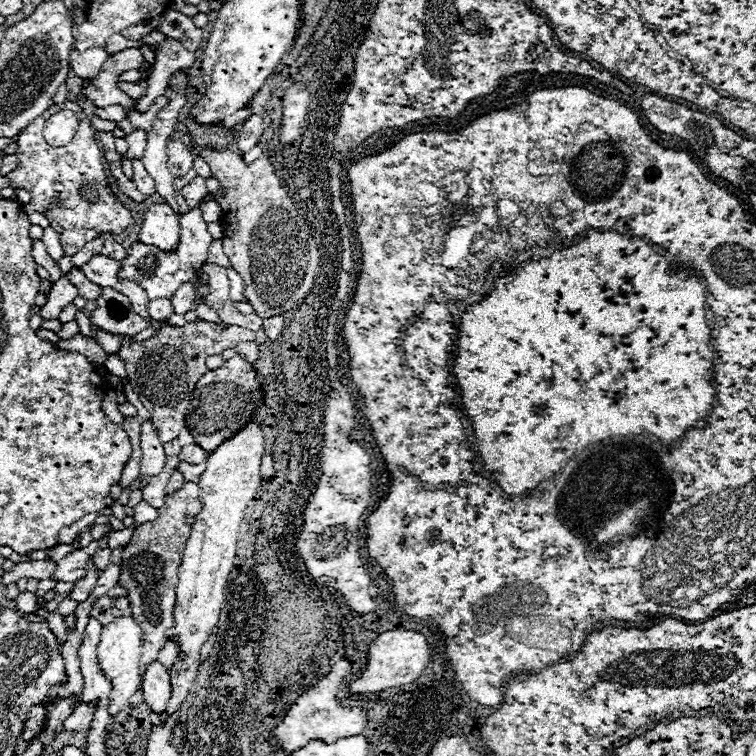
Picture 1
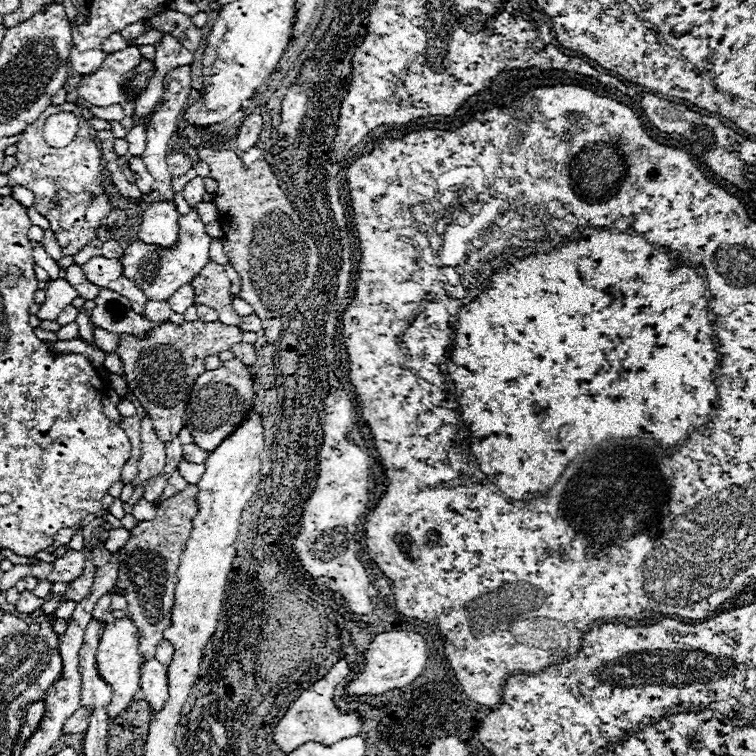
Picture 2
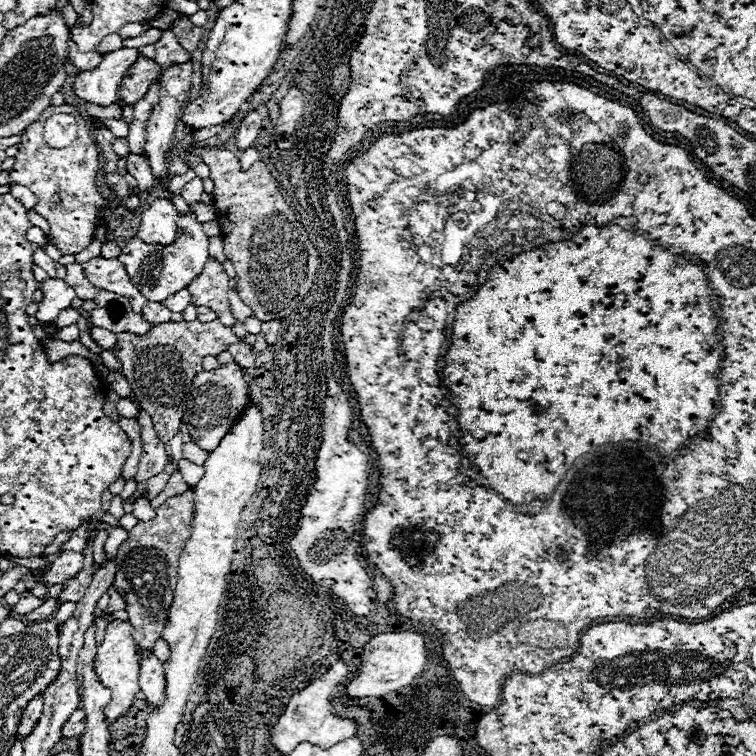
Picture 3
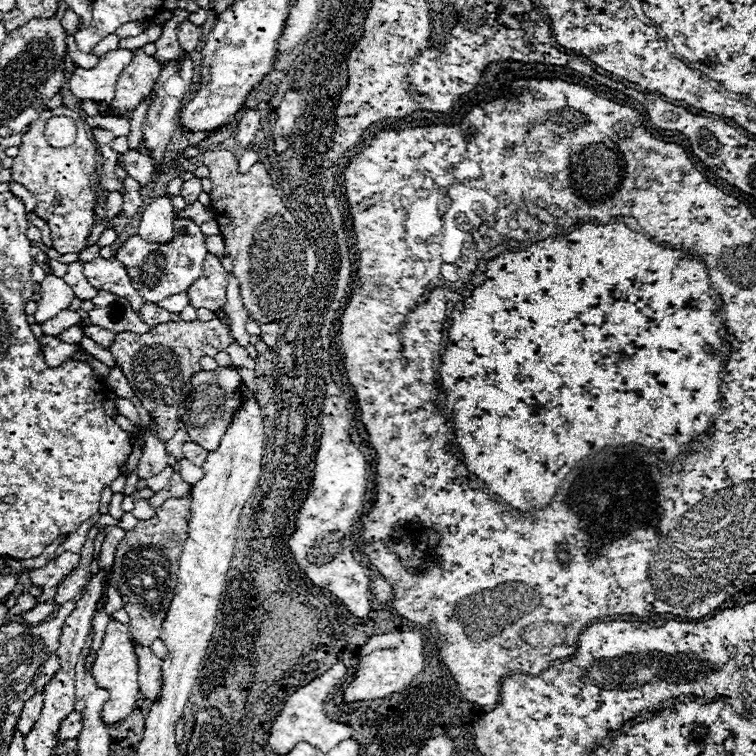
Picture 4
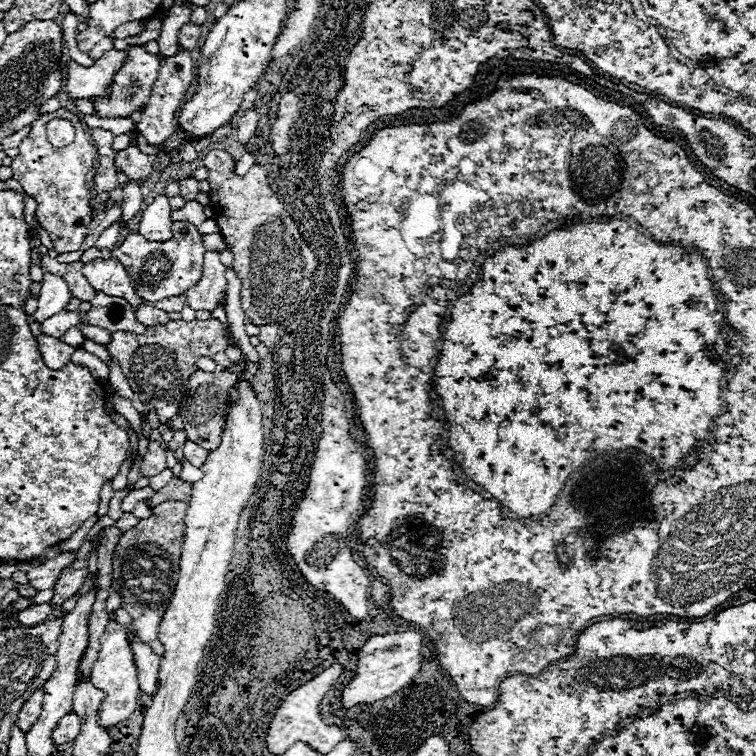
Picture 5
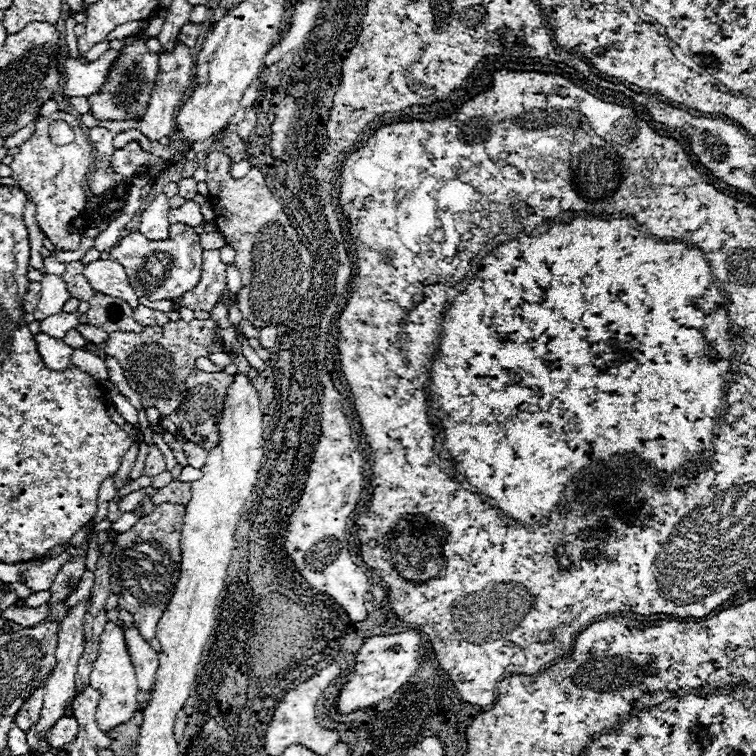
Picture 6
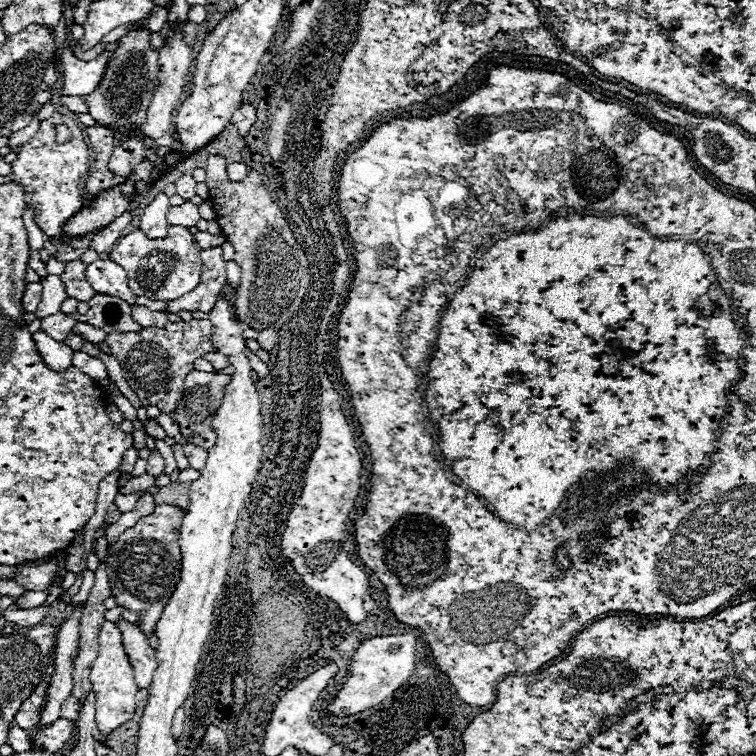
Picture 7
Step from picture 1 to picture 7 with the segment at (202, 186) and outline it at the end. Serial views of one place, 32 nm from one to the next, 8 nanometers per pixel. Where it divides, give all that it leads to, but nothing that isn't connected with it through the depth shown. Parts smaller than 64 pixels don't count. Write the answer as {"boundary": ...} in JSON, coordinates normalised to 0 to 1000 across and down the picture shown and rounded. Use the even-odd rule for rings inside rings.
{"boundary":[[[241,233],[238,238],[233,238],[233,254],[246,265],[251,265],[259,257],[257,249],[259,249],[259,238],[254,233]]]}

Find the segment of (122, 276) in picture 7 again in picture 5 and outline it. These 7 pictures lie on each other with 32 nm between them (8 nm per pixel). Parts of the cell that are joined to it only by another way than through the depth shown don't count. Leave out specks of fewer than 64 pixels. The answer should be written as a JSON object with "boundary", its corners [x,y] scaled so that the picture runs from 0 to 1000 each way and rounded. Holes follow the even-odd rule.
{"boundary":[[[127,341],[116,349],[111,349],[111,365],[122,376],[122,381],[127,381],[130,386],[140,386],[140,389],[159,392],[159,394],[169,397],[169,402],[177,410],[188,402],[164,352],[151,341],[146,341],[146,344]]]}

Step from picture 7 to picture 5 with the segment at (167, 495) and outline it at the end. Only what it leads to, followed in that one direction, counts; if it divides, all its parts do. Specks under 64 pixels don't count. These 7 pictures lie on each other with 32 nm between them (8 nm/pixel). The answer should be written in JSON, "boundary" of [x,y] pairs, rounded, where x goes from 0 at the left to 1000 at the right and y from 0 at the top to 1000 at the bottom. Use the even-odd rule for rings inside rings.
{"boundary":[[[228,630],[228,635],[214,646],[209,648],[196,664],[198,667],[214,667],[220,661],[251,661],[251,640],[238,635],[235,630]]]}

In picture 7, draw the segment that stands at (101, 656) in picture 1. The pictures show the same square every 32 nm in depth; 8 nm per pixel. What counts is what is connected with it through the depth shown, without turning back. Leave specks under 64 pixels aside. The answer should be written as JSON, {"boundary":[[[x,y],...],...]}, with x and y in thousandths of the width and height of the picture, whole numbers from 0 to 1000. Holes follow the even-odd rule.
{"boundary":[[[138,823],[135,833],[132,833],[132,862],[130,870],[122,881],[119,889],[119,902],[122,910],[130,918],[127,926],[127,955],[130,955],[130,966],[138,971],[146,971],[151,963],[156,963],[159,958],[169,955],[180,939],[180,899],[177,899],[177,886],[172,881],[169,865],[164,860],[161,852],[161,836],[151,823]]]}

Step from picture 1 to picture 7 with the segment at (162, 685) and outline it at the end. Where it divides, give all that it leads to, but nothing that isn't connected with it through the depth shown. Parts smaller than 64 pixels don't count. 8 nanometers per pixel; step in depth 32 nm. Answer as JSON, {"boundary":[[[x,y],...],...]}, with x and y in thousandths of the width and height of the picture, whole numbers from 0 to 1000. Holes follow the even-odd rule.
{"boundary":[[[156,820],[156,831],[161,833],[161,849],[164,849],[167,865],[172,870],[172,878],[177,884],[180,905],[188,913],[196,913],[204,886],[209,884],[206,860],[196,852],[196,847],[190,844],[188,833],[180,825],[172,825],[167,820]]]}

